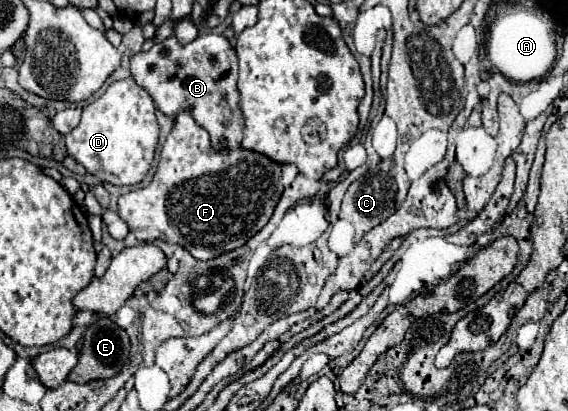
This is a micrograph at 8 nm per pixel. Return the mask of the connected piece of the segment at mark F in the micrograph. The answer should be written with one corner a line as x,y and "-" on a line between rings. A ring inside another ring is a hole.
189,112
175,118
173,130
161,150
157,172
147,188
131,190
119,198
119,216
141,242
167,240
187,248
197,260
211,260
223,252
243,246
253,238
271,218
279,196
283,192
281,166
259,152
243,148
229,152
215,152
209,144
209,134
195,124

